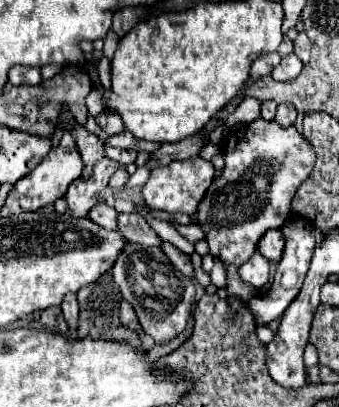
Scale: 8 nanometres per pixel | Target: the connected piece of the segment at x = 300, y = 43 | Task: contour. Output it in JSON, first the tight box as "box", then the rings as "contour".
{"box":[294,31,310,63],"contour":[[[304,31],[298,33],[298,37],[294,39],[294,53],[302,59],[302,63],[306,63],[310,59],[310,41]]]}

